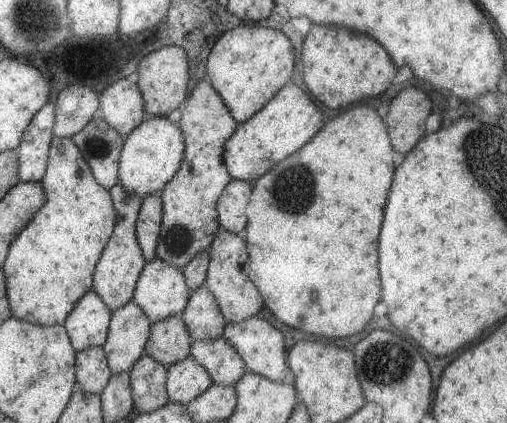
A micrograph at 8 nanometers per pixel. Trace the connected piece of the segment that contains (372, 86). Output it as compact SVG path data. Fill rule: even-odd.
M312 25L301 44L300 73L310 95L328 109L346 107L366 97L374 97L388 89L396 67L386 51L366 35L332 25Z

